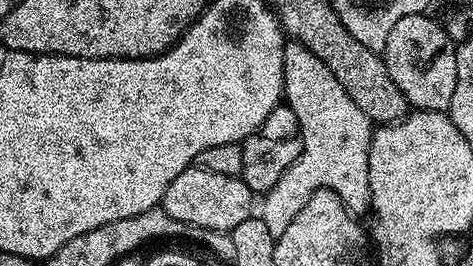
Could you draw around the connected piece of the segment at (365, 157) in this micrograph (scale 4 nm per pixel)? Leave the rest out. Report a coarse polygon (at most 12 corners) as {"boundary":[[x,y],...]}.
{"boundary":[[304,43],[283,93],[301,150],[259,217],[279,239],[315,191],[371,205],[373,124]]}

